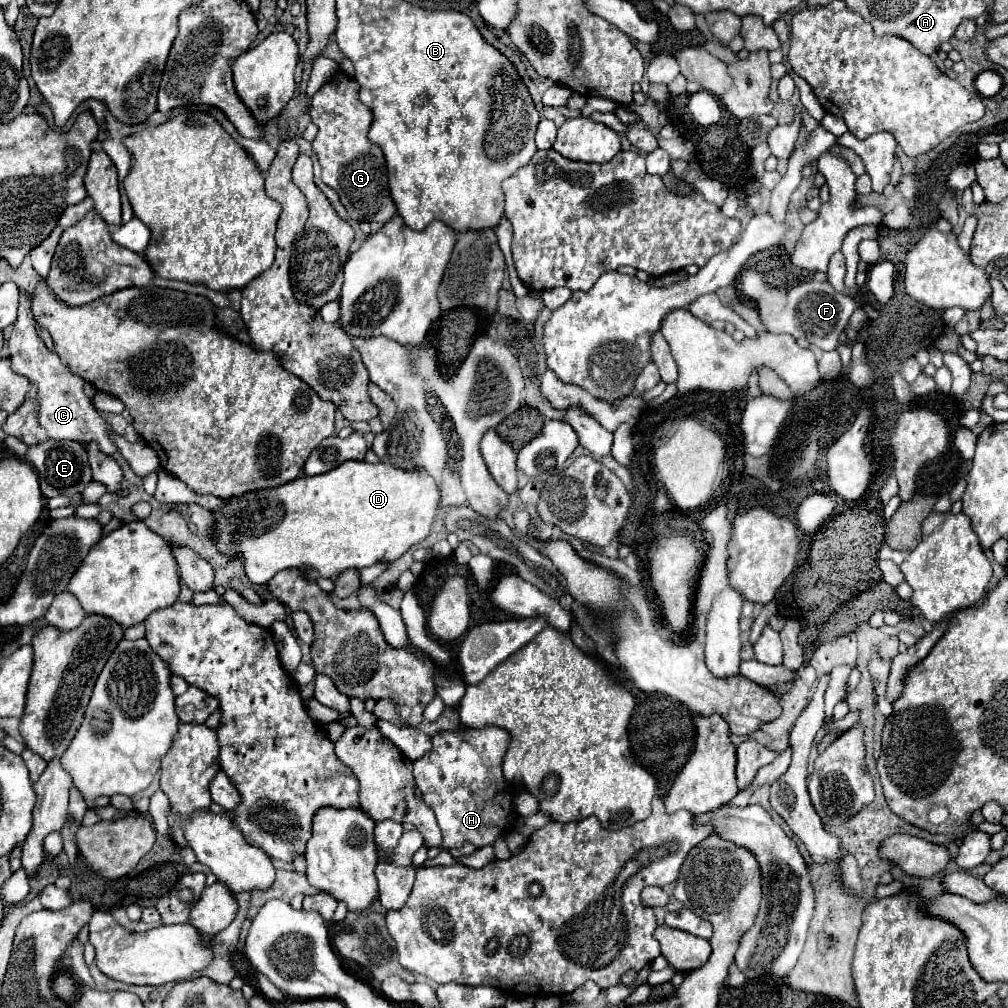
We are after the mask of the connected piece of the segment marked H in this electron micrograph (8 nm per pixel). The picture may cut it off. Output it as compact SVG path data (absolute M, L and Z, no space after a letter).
M461 727L461 729L453 729L453 731L441 731L437 735L433 735L433 747L429 753L425 753L423 757L419 757L417 761L413 761L413 777L417 787L416 796L419 799L425 799L427 807L435 813L437 823L443 831L443 841L445 841L445 849L459 849L465 843L475 845L477 849L485 847L485 845L493 845L497 837L509 833L511 829L515 831L515 823L517 823L517 811L515 811L515 803L513 803L513 785L503 777L503 759L505 753L509 749L511 737L505 729L501 727L483 727L483 729L473 729L473 727Z

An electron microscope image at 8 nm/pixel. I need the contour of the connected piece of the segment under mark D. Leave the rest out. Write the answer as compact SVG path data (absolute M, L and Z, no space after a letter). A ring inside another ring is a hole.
M345 461L337 469L323 475L303 475L277 489L257 491L257 495L245 495L245 499L229 499L223 511L215 513L215 543L225 553L243 555L247 577L255 585L267 583L283 569L299 569L309 579L333 577L347 567L395 563L403 553L429 535L439 503L441 493L437 483L423 467L403 471L389 463L371 465L365 461Z

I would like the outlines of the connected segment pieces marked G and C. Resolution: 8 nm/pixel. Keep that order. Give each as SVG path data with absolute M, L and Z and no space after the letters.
M337 73L311 97L311 119L319 127L313 151L323 167L323 181L339 195L351 219L369 223L387 223L397 207L389 195L387 169L381 149L367 139L373 115L359 101L359 83L345 73Z
M21 291L19 301L19 315L13 327L13 333L9 337L9 361L11 369L17 375L25 375L31 381L31 391L25 403L7 417L3 423L3 431L7 435L13 435L27 445L41 443L45 439L73 439L79 443L85 441L97 441L101 451L107 455L113 455L117 449L109 441L109 429L111 425L103 421L93 405L91 399L83 395L83 379L77 375L71 375L65 365L61 365L61 359L45 347L37 333L37 321L31 311L31 293Z

